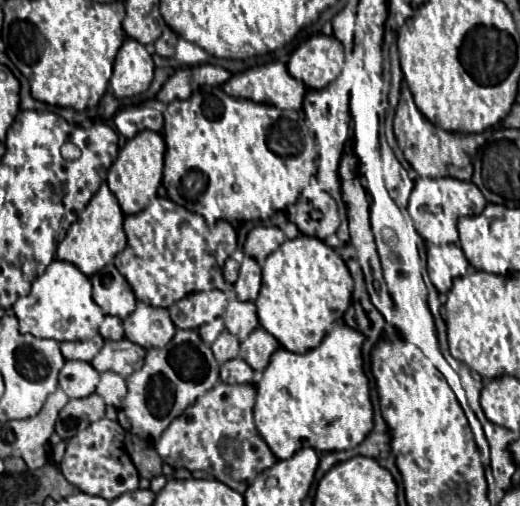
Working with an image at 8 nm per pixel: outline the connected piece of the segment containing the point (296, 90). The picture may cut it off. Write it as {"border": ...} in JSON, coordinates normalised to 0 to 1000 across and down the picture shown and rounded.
{"border":[[[544,123],[448,146],[429,166],[429,178],[444,190],[521,206],[533,213],[575,213],[590,182],[587,166],[567,158]]]}

